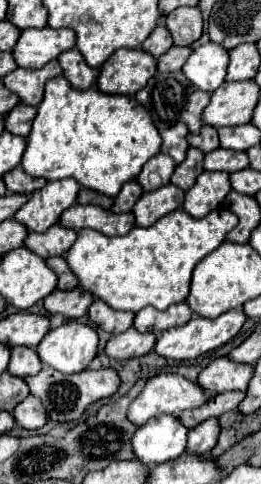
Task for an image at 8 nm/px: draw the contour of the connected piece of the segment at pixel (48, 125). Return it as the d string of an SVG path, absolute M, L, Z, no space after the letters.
M56 76L46 82L44 100L38 106L38 114L28 136L28 148L22 158L22 168L26 174L46 180L76 178L84 188L96 190L106 196L116 196L124 182L138 176L142 166L160 152L160 132L150 120L146 108L142 108L136 98L122 94L104 94L98 88L76 90L64 76Z

